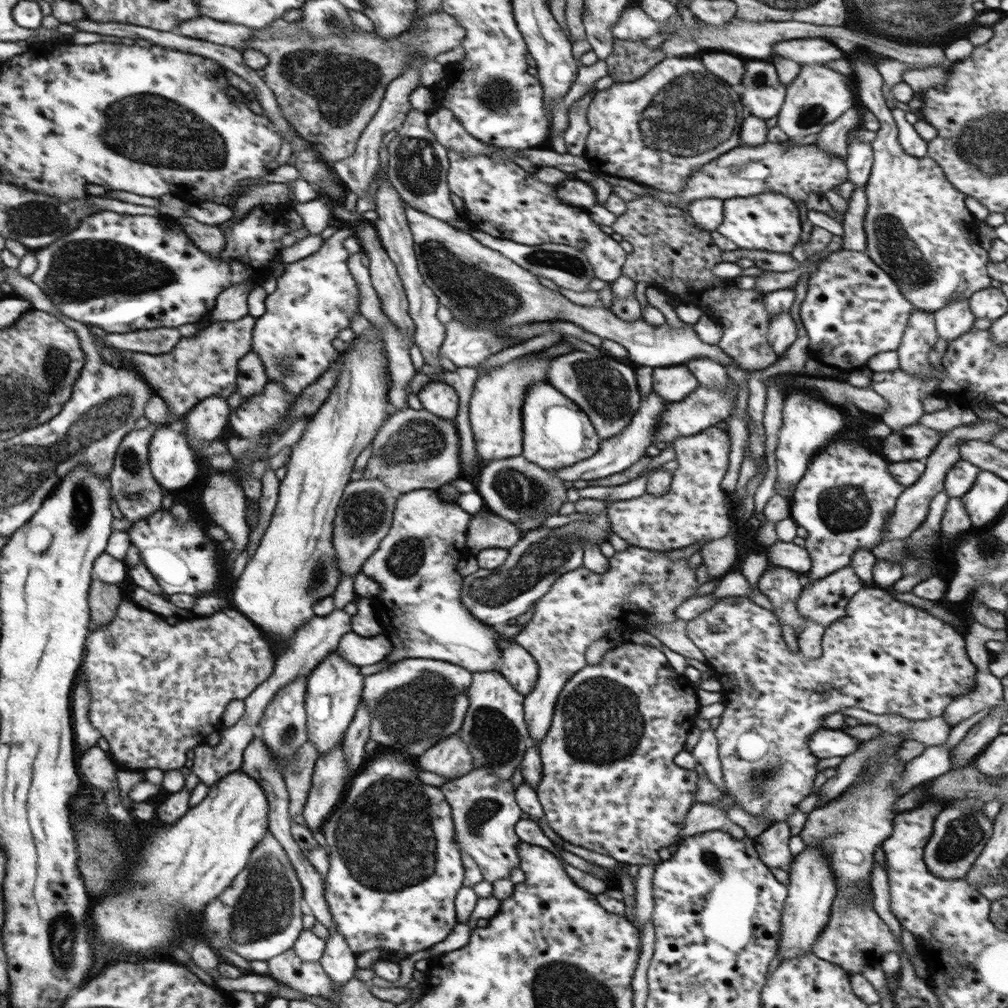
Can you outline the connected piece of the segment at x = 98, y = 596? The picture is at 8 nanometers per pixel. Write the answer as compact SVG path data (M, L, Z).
M95 580L91 586L91 615L97 626L110 624L118 614L119 604L123 602L119 585L106 584Z

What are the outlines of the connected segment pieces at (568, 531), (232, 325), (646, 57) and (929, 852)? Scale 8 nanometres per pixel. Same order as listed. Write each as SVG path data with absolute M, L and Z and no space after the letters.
M604 500L603 502L606 503L606 510L600 516L580 513L575 515L572 522L566 523L564 527L530 529L512 548L509 548L507 559L501 567L480 569L465 576L460 589L460 598L465 607L478 621L493 627L502 627L512 623L518 616L528 612L530 607L535 604L535 601L540 600L562 574L583 566L582 556L587 542L595 542L595 544L600 545L607 541L611 526L606 512L612 502L610 500Z
M246 315L238 320L223 320L214 322L208 327L198 330L191 337L182 337L172 352L161 355L152 353L132 352L119 348L112 348L116 356L120 356L121 362L126 365L134 365L143 374L148 385L156 390L156 395L164 399L168 410L176 417L188 414L194 410L197 403L212 397L230 397L237 391L238 380L240 379L239 364L243 358L250 354L253 348L254 328L257 319L254 316Z
M616 39L605 61L613 82L625 83L644 76L664 59L665 54L660 47L650 48L643 40Z
M960 798L947 801L935 817L933 833L924 848L924 862L928 872L942 880L966 879L978 855L983 852L993 833L993 824L983 813L981 798Z

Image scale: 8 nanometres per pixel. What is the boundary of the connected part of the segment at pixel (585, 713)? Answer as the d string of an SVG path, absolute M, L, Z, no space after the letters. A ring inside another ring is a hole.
M631 641L618 643L617 646L604 654L600 663L596 665L587 664L582 670L571 676L559 694L548 734L538 744L543 771L540 784L535 791L543 806L548 826L571 845L610 856L621 865L642 867L643 865L661 863L658 851L662 848L674 847L674 843L677 842L680 831L683 829L685 814L688 814L688 811L692 808L693 798L695 798L695 792L698 790L699 776L696 770L684 769L674 763L674 756L681 750L685 750L688 733L692 725L695 724L701 708L697 691L698 688L695 683L687 679L684 674L677 673L670 666L667 657L658 648L640 646Z

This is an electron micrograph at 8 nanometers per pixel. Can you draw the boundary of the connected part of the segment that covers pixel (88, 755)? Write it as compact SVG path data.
M98 745L88 747L80 759L80 772L85 776L88 786L98 786L107 792L115 781L115 767L106 752Z

